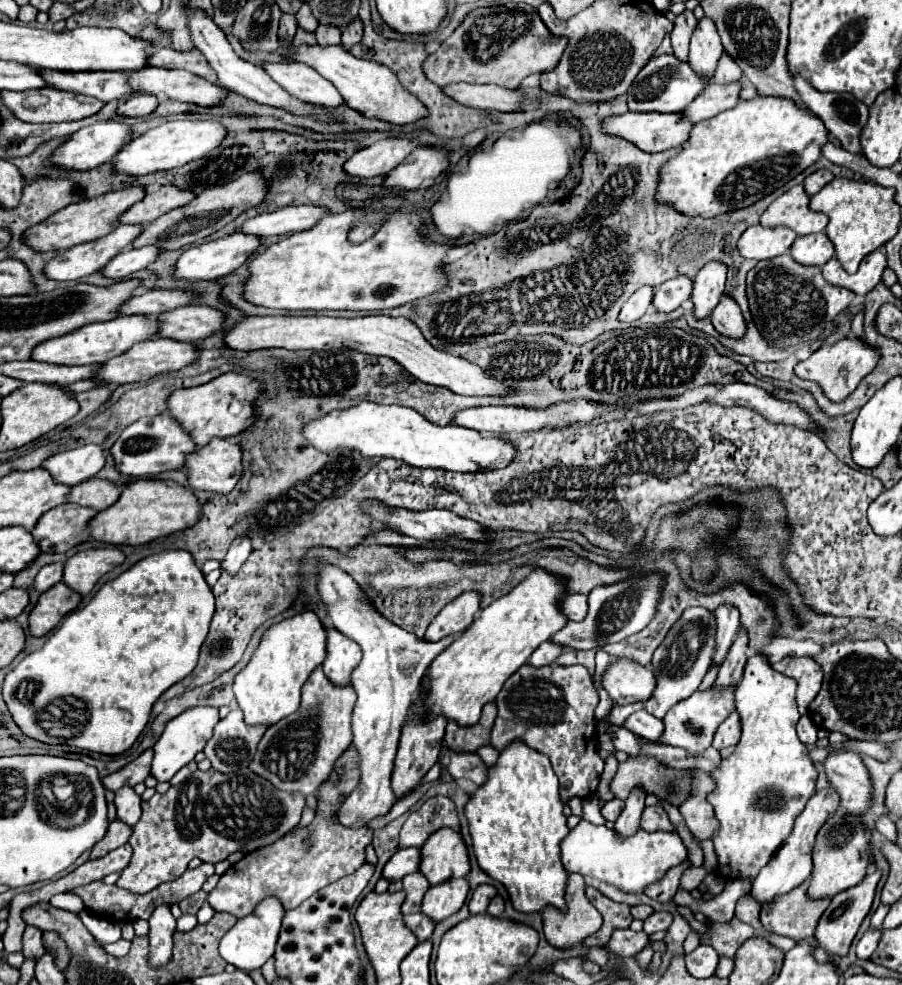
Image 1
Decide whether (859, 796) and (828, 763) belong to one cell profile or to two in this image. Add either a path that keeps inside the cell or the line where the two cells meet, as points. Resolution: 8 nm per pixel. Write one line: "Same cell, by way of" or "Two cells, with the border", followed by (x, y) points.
Same cell, by way of (852, 776)

